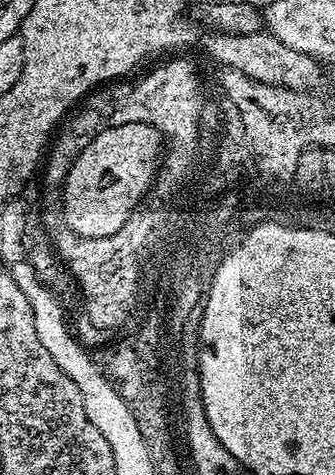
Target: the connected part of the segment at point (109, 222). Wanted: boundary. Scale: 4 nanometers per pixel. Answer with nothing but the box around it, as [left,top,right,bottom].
[63,122,162,239]

